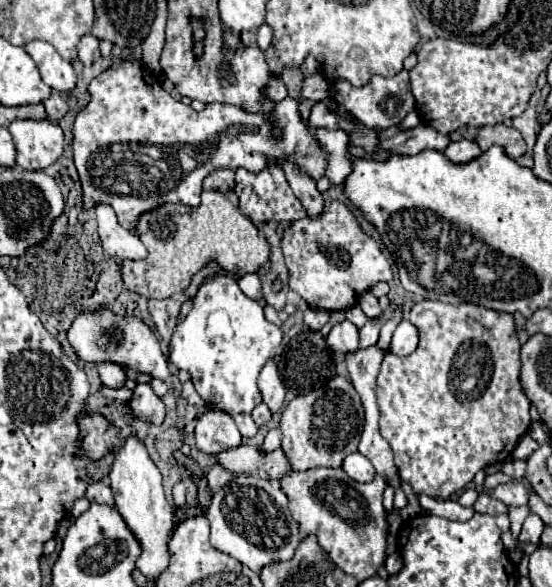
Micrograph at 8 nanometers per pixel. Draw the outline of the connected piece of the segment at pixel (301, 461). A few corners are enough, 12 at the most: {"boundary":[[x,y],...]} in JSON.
{"boundary":[[347,379],[299,395],[279,423],[297,471],[357,451],[363,405]]}

